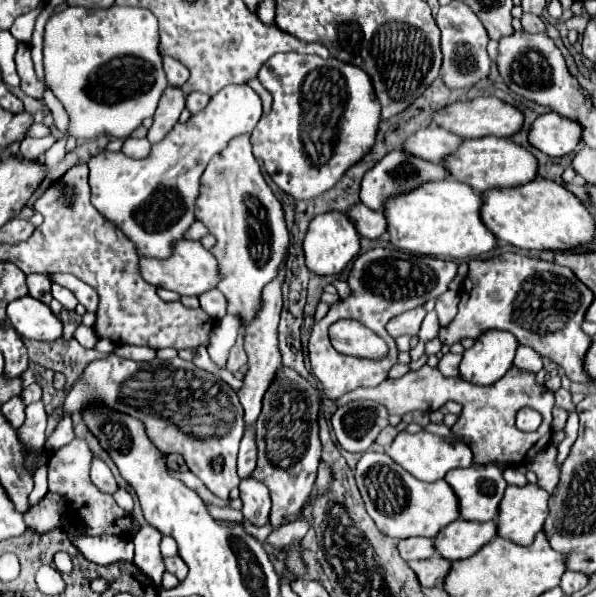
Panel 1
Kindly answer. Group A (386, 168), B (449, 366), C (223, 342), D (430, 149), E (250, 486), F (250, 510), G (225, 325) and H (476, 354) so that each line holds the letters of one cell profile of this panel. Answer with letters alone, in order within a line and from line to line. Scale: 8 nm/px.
A
B
C G
D
E F
H

